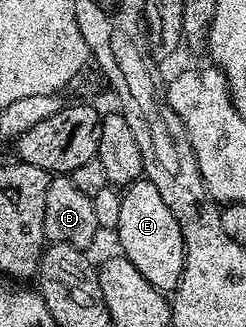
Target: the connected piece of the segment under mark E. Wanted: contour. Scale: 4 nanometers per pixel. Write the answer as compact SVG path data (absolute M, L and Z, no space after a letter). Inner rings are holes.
M139 179L124 189L119 206L119 226L115 236L121 243L120 251L161 292L172 293L185 269L185 239L175 214L163 203L159 190L147 179Z

